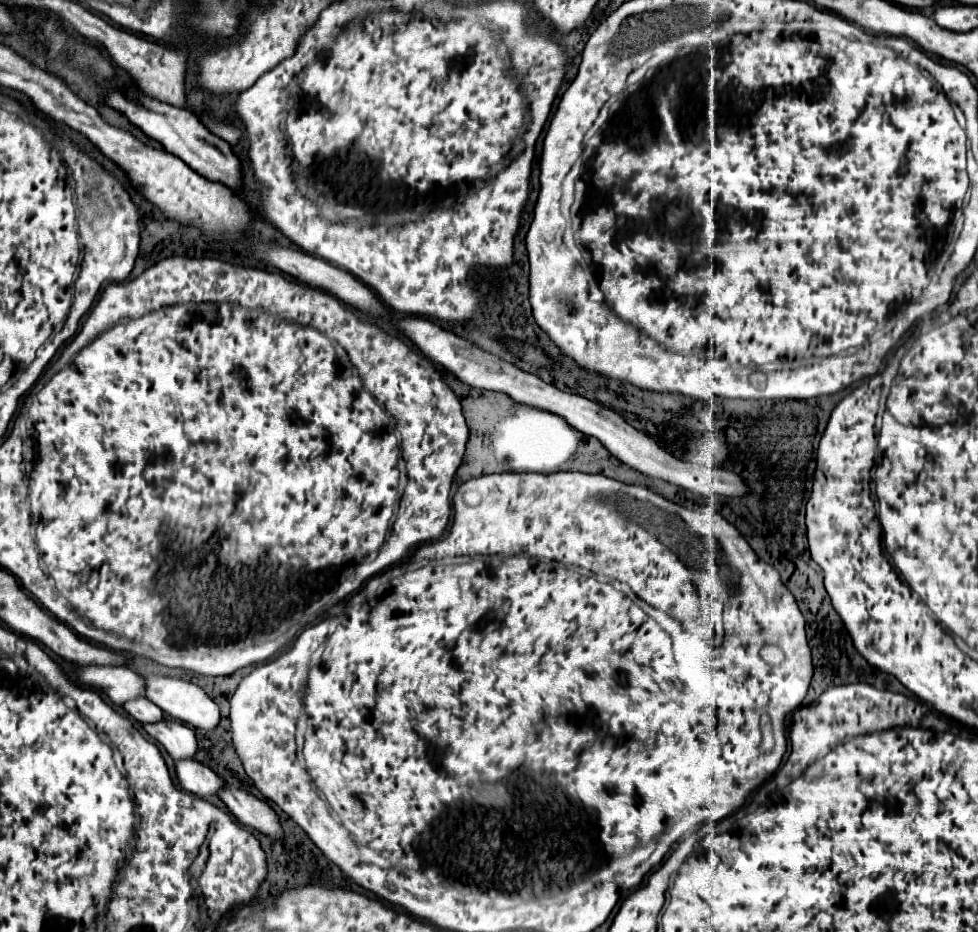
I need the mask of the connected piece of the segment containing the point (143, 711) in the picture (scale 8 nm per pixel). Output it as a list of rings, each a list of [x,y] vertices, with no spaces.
[[[138,696],[134,700],[128,700],[124,704],[124,710],[138,722],[158,722],[162,718],[162,710],[152,702],[148,700],[146,696]]]

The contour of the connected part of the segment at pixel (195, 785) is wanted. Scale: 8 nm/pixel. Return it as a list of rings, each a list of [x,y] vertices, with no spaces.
[[[188,758],[188,760],[176,760],[176,776],[182,786],[182,790],[196,794],[196,796],[210,796],[216,794],[218,788],[222,788],[224,780],[212,772],[208,766]]]

